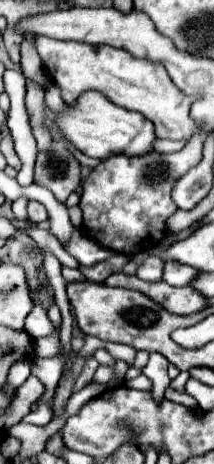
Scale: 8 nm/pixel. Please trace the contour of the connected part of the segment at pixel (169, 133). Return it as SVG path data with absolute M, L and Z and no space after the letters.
M28 34L26 38L34 40L36 52L48 72L48 76L56 82L62 92L62 100L66 104L74 104L80 94L88 90L96 90L104 94L110 102L136 110L150 118L156 126L158 138L188 141L198 130L198 122L190 118L190 104L196 96L184 94L168 76L166 68L160 64L152 64L146 60L138 60L126 50L110 48L110 46L94 46L84 42L64 42L40 34Z

